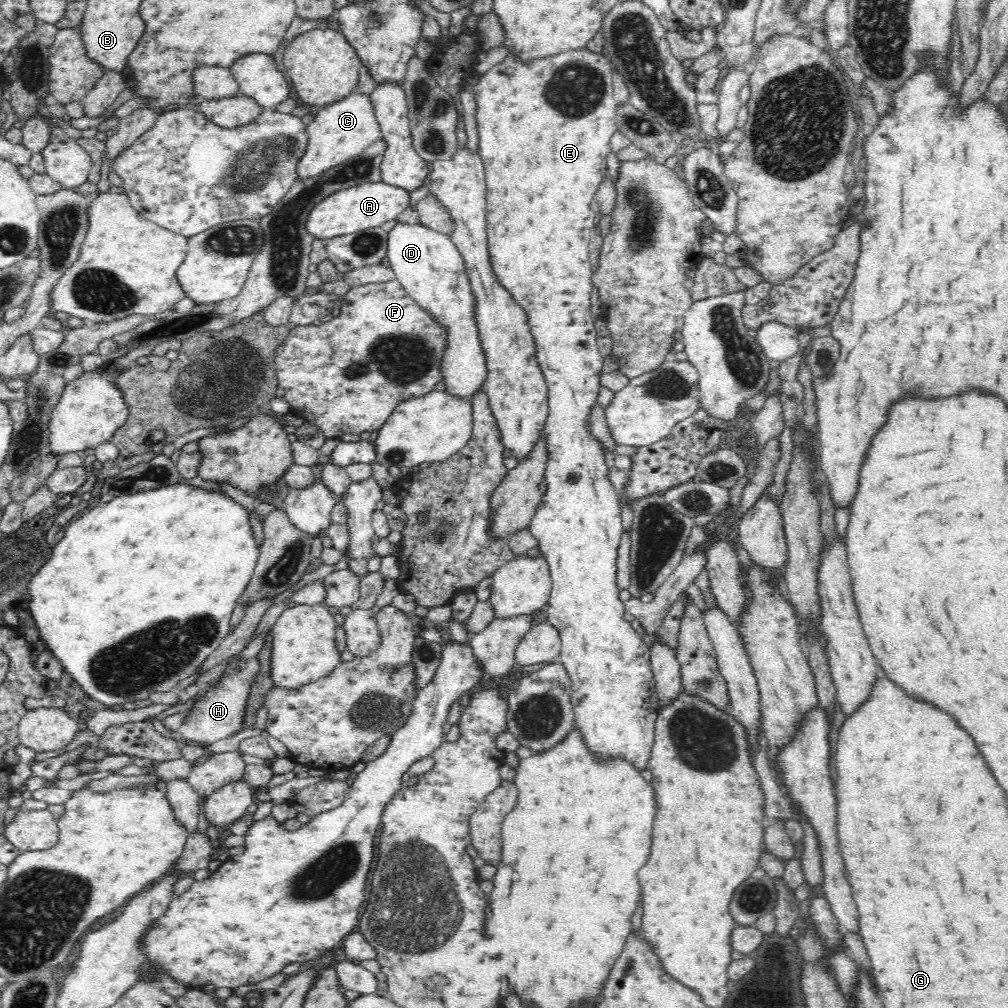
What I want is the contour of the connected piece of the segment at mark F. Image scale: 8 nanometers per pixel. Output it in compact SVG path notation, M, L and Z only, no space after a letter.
M394 278L388 282L372 283L362 286L351 287L344 296L340 296L338 312L326 320L326 322L316 323L294 323L288 336L284 338L282 344L278 344L278 348L274 350L274 374L278 380L279 395L284 398L284 402L290 404L290 412L298 415L306 423L312 423L326 439L339 439L345 434L360 435L363 432L372 432L386 422L386 417L392 414L392 410L410 398L420 397L436 388L436 384L441 381L439 369L439 358L441 350L445 345L445 332L437 322L429 318L428 313L424 312L406 293L403 286Z

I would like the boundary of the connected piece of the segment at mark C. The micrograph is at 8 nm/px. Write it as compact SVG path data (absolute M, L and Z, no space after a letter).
M356 90L336 102L318 108L312 123L305 126L305 133L307 134L305 147L293 166L295 182L320 176L340 163L355 159L364 148L374 140L379 140L381 136L367 94Z

